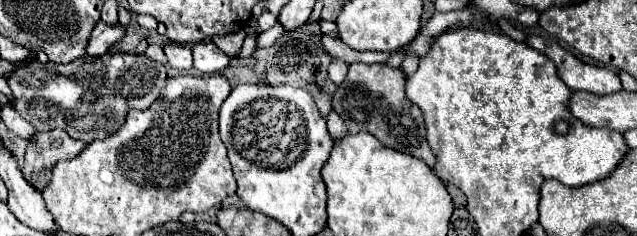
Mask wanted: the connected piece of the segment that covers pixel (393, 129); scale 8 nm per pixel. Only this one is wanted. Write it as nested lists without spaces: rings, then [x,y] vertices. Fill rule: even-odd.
[[[387,63],[349,65],[345,81],[333,95],[333,109],[343,117],[349,133],[367,131],[391,149],[423,159],[429,167],[435,165],[433,151],[425,137],[425,119],[421,117],[421,109],[405,97],[405,75],[401,69],[393,69]]]

